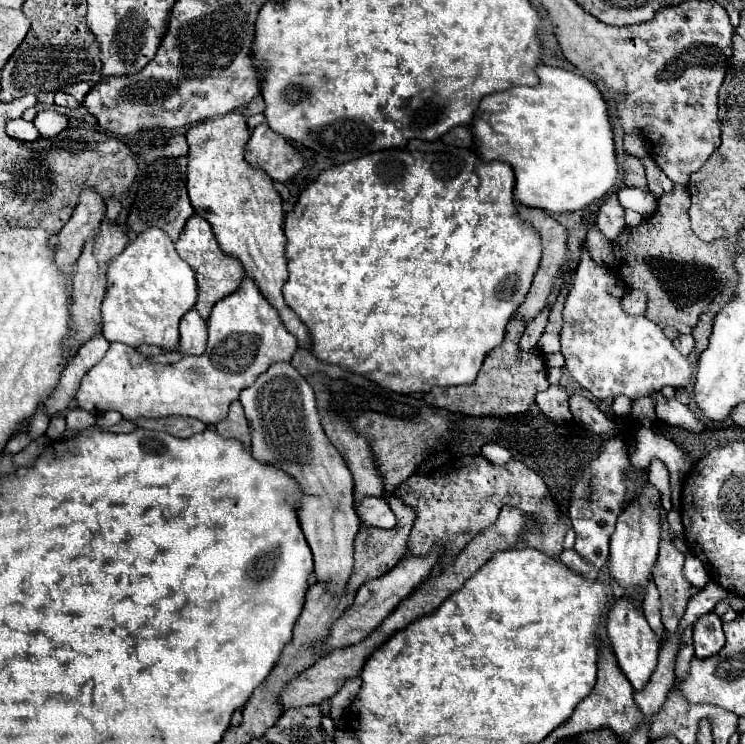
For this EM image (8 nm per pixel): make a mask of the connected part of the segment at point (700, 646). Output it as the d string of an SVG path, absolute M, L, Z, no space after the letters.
M707 613L693 625L693 647L695 657L705 659L721 651L725 645L725 633L721 629L721 619L715 613Z

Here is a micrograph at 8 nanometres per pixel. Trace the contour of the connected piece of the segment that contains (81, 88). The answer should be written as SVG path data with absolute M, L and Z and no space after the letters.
M73 83L73 85L67 85L63 87L65 93L71 93L79 103L83 103L85 95L91 91L91 83Z

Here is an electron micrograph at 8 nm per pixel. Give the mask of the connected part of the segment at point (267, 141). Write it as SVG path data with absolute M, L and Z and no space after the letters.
M261 123L251 133L245 157L251 165L261 167L273 181L285 183L305 167L303 153L295 149L283 135L271 131L267 123Z

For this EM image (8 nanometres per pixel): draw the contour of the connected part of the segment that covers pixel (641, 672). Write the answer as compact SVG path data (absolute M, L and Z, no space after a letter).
M621 597L619 601L615 601L611 605L609 611L609 621L607 621L607 633L613 645L613 653L617 657L617 663L623 671L623 675L629 679L629 683L633 685L635 691L643 691L645 685L649 683L651 673L657 667L657 653L659 653L659 643L655 633L651 631L647 619L643 617L643 611L639 607L635 607L629 599Z

